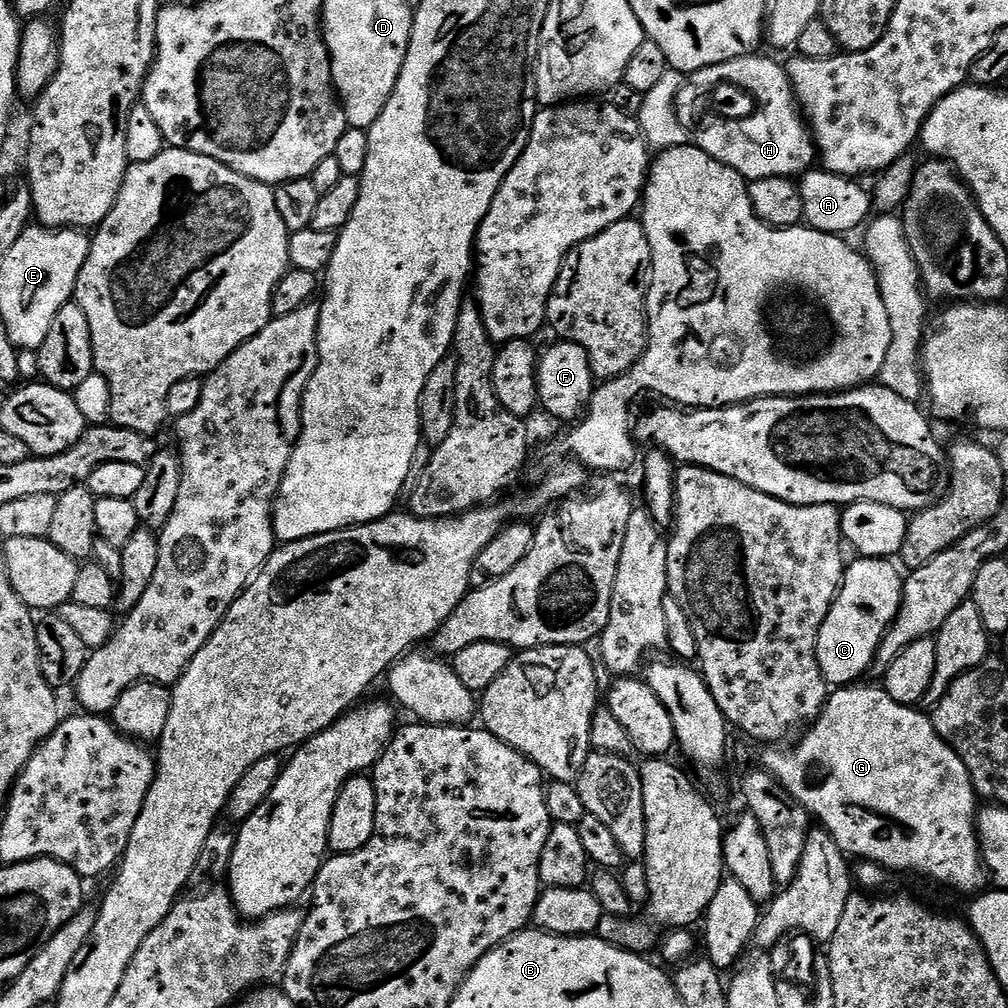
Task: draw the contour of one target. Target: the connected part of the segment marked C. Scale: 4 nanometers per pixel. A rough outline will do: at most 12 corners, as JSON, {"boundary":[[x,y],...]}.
{"boundary":[[891,559],[845,567],[818,634],[830,686],[852,686],[900,612]]}

